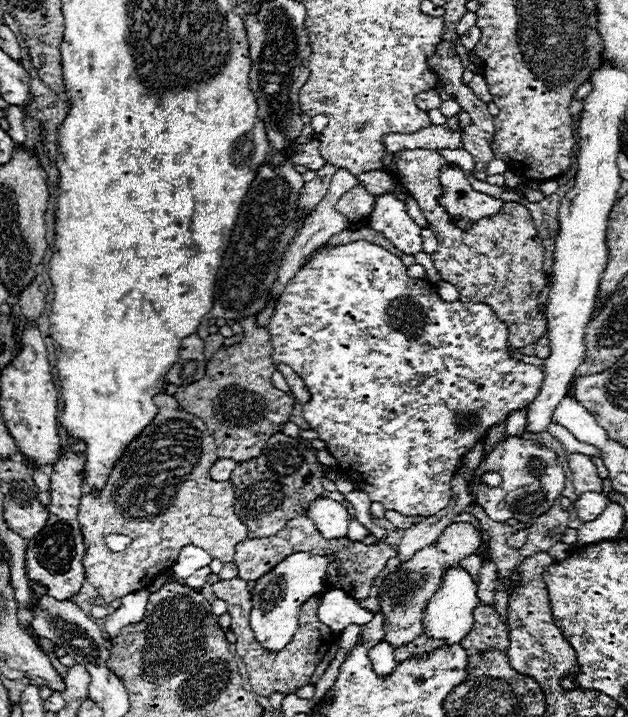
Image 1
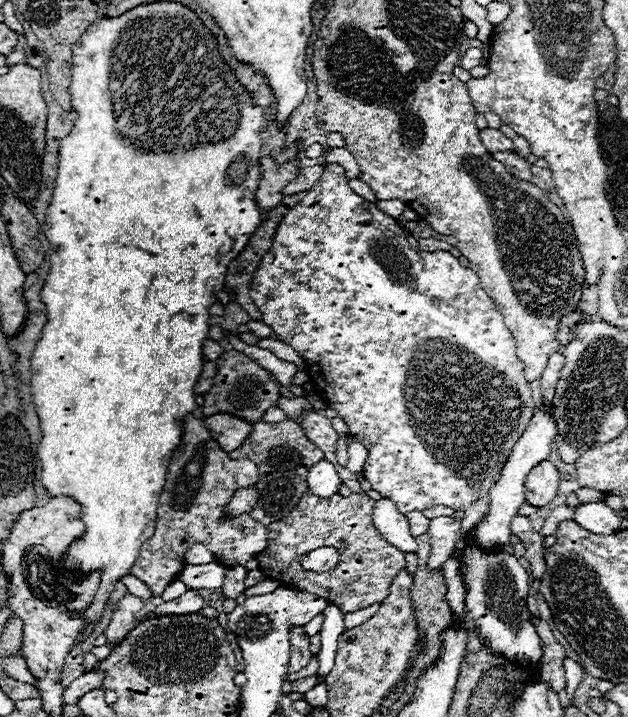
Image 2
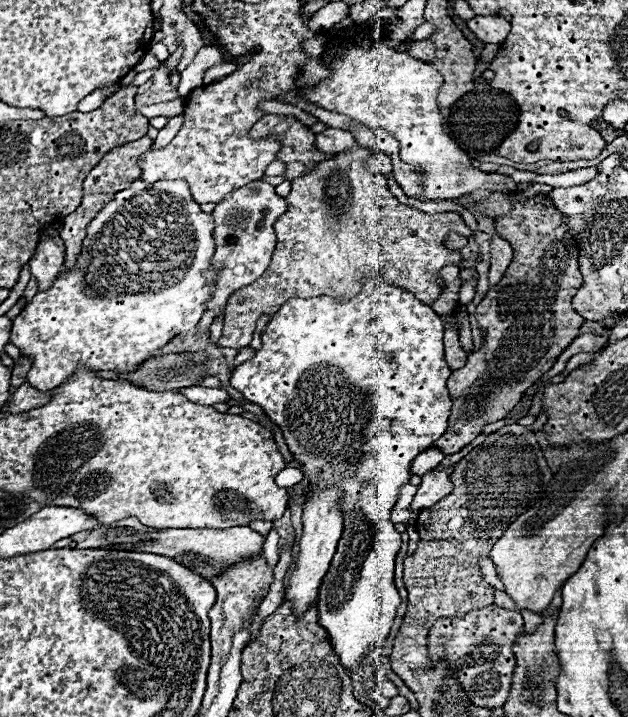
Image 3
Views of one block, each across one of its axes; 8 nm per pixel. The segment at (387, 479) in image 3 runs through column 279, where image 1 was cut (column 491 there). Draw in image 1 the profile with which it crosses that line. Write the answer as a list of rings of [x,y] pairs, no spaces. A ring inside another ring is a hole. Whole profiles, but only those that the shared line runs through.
[[[366,240],[316,252],[314,258],[300,268],[300,272],[280,294],[268,330],[272,336],[272,358],[276,364],[288,364],[304,380],[304,386],[310,392],[310,400],[302,404],[302,418],[308,422],[310,430],[314,430],[318,438],[326,442],[326,450],[338,460],[338,468],[356,484],[358,490],[366,492],[372,502],[384,504],[386,510],[396,510],[404,516],[432,516],[446,508],[452,496],[450,480],[460,464],[460,458],[478,442],[478,438],[488,432],[490,426],[504,422],[512,410],[528,406],[536,398],[544,380],[544,372],[540,368],[516,362],[508,356],[508,326],[494,316],[492,308],[480,302],[444,302],[434,284],[410,278],[398,256]]]

